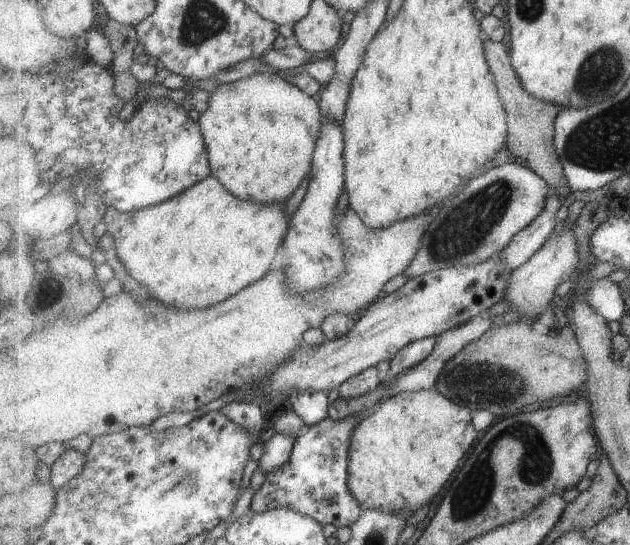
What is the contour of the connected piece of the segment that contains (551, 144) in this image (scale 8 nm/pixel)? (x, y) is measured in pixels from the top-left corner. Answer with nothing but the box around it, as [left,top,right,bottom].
[485,42,571,207]

